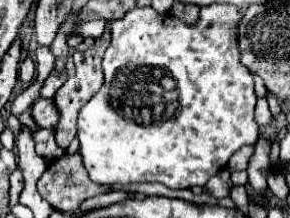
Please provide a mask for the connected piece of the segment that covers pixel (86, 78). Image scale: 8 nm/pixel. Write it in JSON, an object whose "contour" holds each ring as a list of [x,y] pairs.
{"contour":[[[106,31],[102,37],[98,37],[96,43],[94,43],[90,49],[86,49],[84,53],[76,51],[76,53],[72,55],[72,57],[74,57],[74,65],[76,65],[76,75],[74,75],[72,79],[68,79],[68,81],[56,91],[56,95],[54,95],[54,101],[56,101],[56,105],[58,105],[60,113],[62,113],[60,123],[58,123],[58,129],[56,129],[56,143],[58,143],[62,149],[66,149],[66,147],[70,145],[70,141],[74,139],[74,135],[76,135],[76,119],[78,119],[80,109],[86,105],[86,101],[88,101],[88,99],[100,89],[100,85],[104,83],[100,63],[102,63],[102,57],[104,57],[104,49],[108,47],[108,41],[110,41],[110,31]]]}

